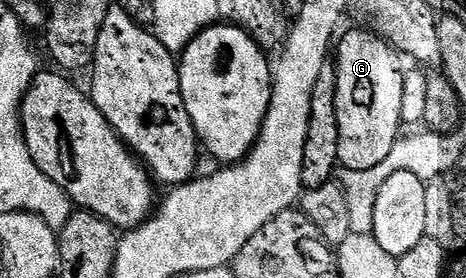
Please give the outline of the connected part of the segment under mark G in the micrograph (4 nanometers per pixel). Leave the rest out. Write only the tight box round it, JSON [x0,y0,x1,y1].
[333,30,397,171]

